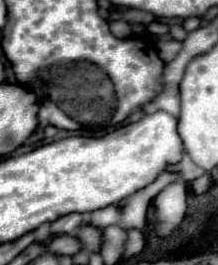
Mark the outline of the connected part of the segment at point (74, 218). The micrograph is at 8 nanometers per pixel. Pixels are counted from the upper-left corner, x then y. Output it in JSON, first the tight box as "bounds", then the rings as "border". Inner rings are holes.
{"bounds":[51,213,83,235],"border":[[[71,213],[65,217],[59,217],[55,223],[51,223],[51,235],[69,235],[75,231],[75,227],[83,221],[81,213]]]}

